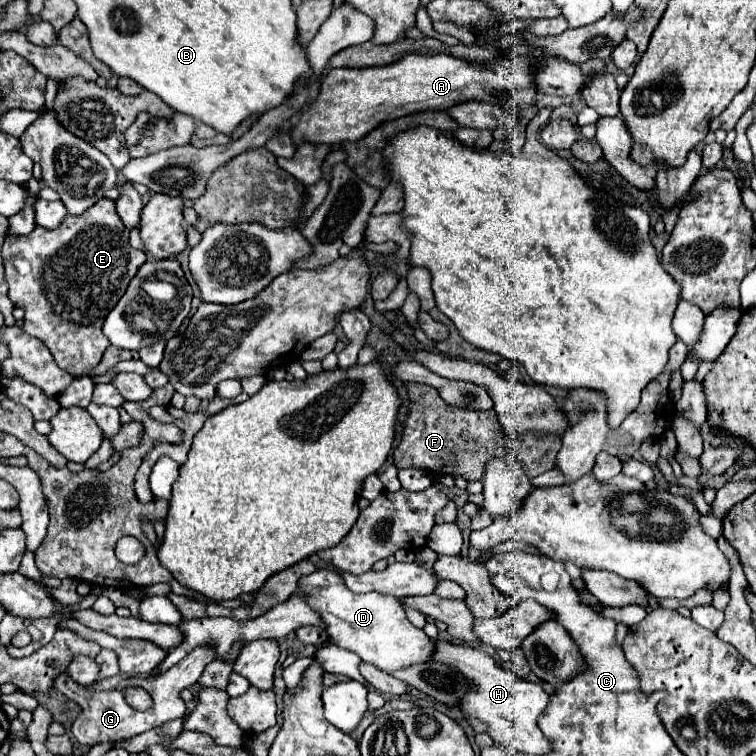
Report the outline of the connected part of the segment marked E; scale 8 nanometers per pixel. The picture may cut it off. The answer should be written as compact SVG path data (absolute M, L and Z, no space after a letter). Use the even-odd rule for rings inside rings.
M101 199L101 201L97 201L91 209L87 209L87 211L85 211L83 215L79 215L79 217L67 215L65 221L63 221L57 229L53 229L53 231L47 231L47 229L43 229L43 227L35 227L29 235L25 235L25 237L7 237L5 243L3 243L3 263L5 263L5 281L7 281L7 285L9 285L9 299L15 303L15 307L25 309L25 317L23 317L25 325L23 325L23 331L29 333L29 335L33 335L33 337L39 337L39 339L49 347L49 351L53 353L57 365L59 365L61 369L65 369L65 371L67 371L71 377L75 377L75 379L79 379L79 377L91 377L91 379L97 377L97 375L93 373L93 369L99 365L99 361L101 361L101 357L103 357L103 351L109 347L109 339L101 333L101 325L103 325L105 317L109 315L109 311L113 309L113 305L117 305L117 301L123 297L123 293L125 293L129 281L135 277L137 269L145 263L145 259L147 259L147 257L145 257L143 251L137 251L137 249L133 249L133 247L129 245L129 229L123 225L123 221L119 219L119 215L115 213L115 201L111 201L111 199Z

